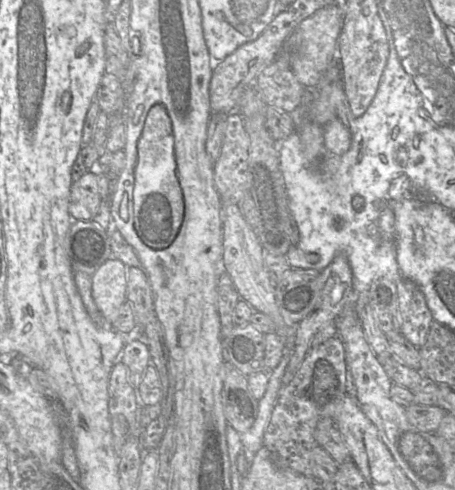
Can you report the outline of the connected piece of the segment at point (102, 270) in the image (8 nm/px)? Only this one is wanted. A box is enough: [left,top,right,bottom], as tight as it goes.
[92,259,128,324]

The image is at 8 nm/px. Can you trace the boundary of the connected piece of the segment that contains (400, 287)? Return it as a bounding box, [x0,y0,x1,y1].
[396,278,434,348]

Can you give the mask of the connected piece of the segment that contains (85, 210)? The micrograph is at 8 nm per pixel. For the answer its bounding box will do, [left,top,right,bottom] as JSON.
[70,171,101,221]

